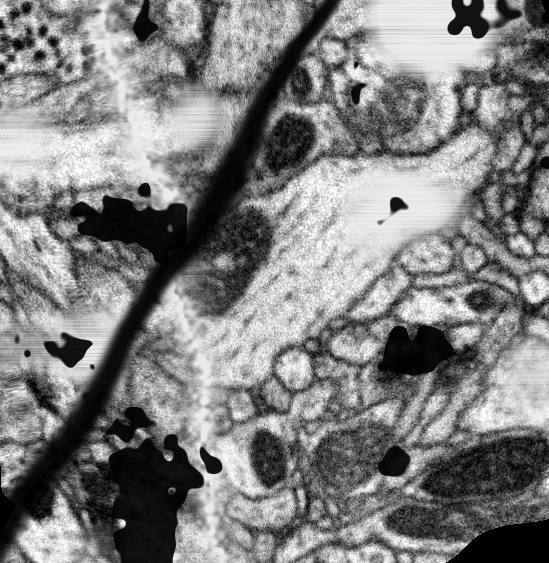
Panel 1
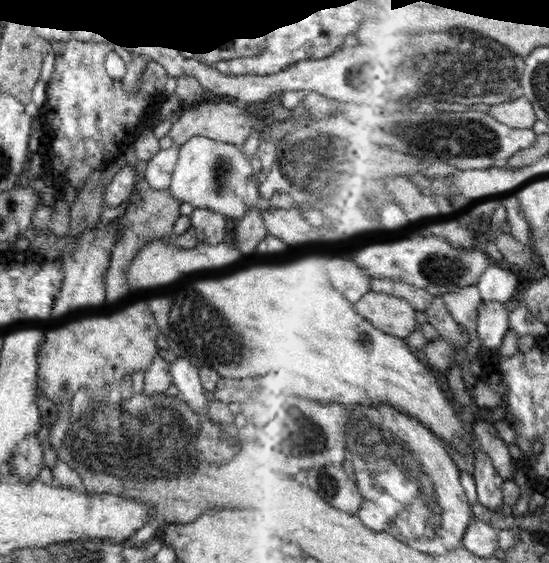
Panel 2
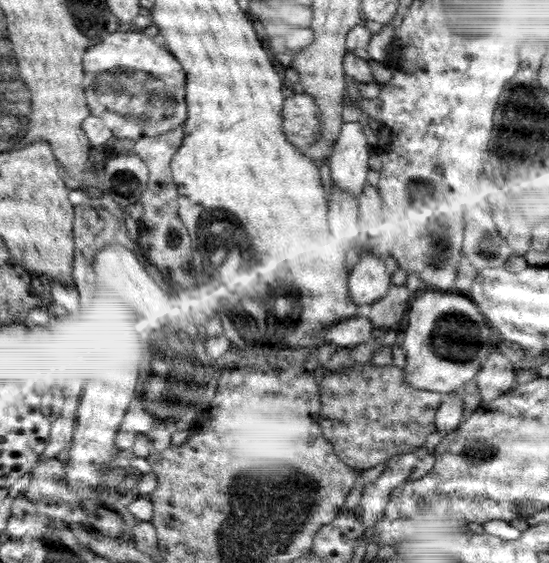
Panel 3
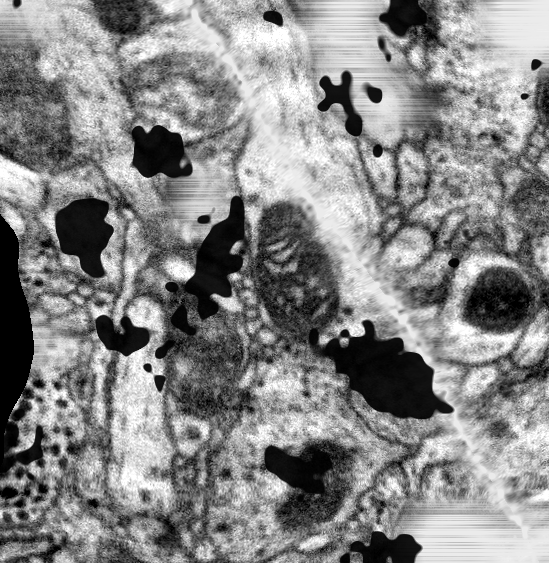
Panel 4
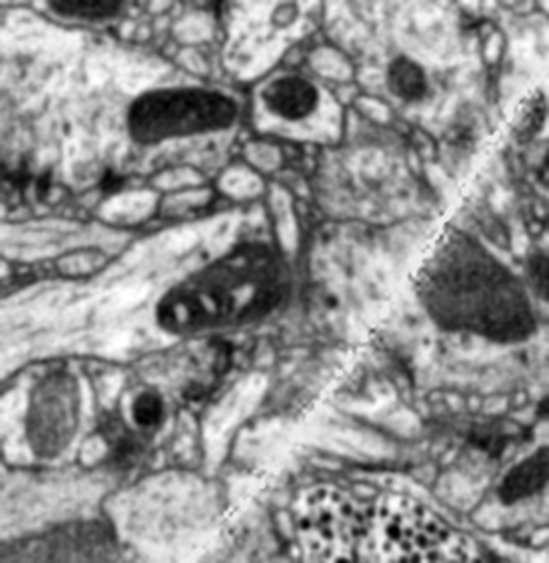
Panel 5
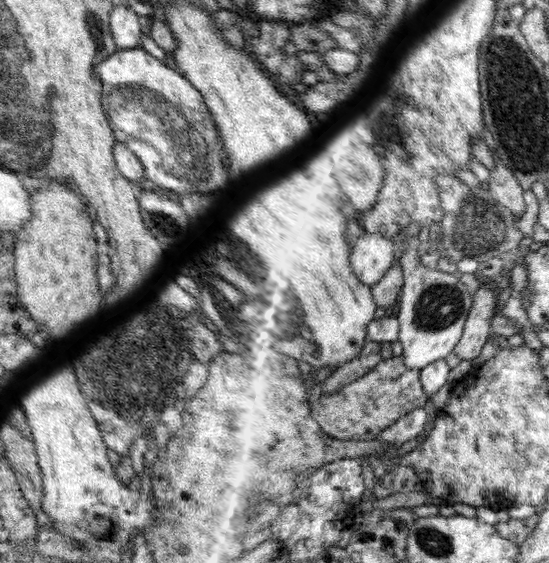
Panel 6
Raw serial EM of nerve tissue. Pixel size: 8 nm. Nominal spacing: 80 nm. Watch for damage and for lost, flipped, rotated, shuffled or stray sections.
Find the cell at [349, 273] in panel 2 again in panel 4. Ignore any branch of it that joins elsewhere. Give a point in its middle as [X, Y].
[380, 164]

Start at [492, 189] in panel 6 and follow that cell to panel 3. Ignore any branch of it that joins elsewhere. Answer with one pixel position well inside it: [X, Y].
[511, 226]

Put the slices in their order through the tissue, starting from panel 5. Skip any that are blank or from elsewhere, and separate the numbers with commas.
5, 3, 4, 6, 1, 2

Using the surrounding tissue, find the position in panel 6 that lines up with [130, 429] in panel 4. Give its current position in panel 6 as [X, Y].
[48, 421]

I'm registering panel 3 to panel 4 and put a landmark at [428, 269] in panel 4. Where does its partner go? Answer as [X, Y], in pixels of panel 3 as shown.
[391, 297]

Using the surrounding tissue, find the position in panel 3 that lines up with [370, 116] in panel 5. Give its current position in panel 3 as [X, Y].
[436, 420]

